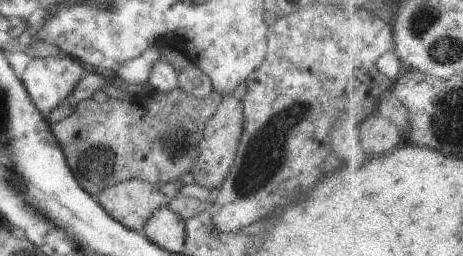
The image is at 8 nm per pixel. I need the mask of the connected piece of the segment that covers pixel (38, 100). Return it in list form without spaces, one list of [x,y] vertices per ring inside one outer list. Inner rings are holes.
[[[70,56],[34,58],[22,68],[19,80],[30,101],[39,109],[42,116],[46,116],[53,107],[65,101],[72,93],[73,87],[76,87],[87,72],[88,69],[84,65]]]

